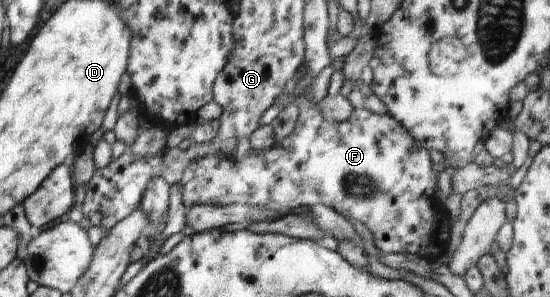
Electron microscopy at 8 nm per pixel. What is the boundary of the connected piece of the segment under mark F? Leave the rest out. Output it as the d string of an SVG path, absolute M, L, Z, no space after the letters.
M304 95L298 97L300 116L296 127L276 147L260 151L250 149L244 157L236 157L234 152L192 161L178 183L186 209L192 205L258 205L284 216L323 204L336 212L343 212L346 220L354 219L365 225L381 252L408 253L428 261L441 260L448 254L452 225L435 197L439 175L432 167L428 150L418 147L414 137L390 115L376 115L363 108L354 109L344 122L326 122L318 104Z

